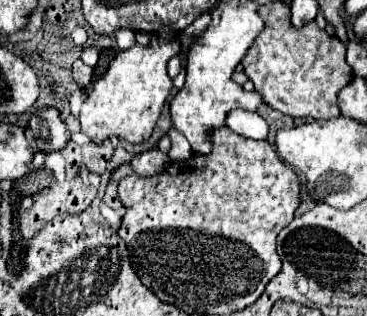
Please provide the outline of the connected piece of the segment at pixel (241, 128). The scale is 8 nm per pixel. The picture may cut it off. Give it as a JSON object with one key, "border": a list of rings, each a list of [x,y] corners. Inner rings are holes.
{"border":[[[241,108],[227,112],[225,126],[231,128],[235,134],[253,138],[253,140],[265,140],[267,132],[269,132],[267,122],[257,112],[249,112],[249,110],[241,110]]]}

